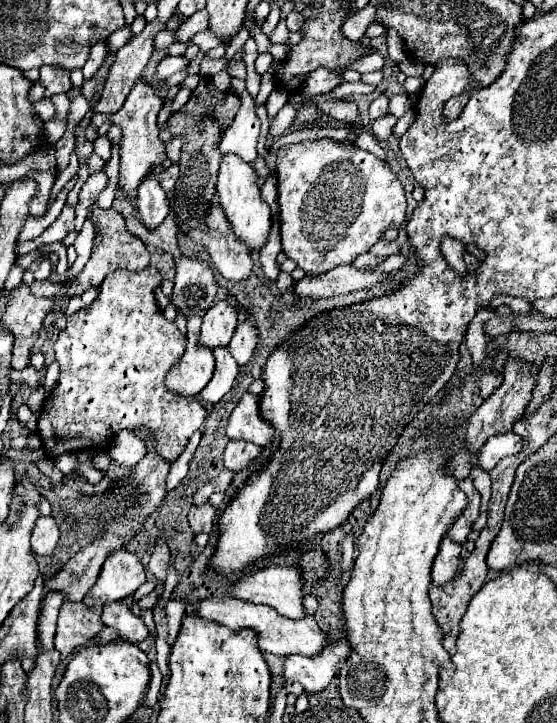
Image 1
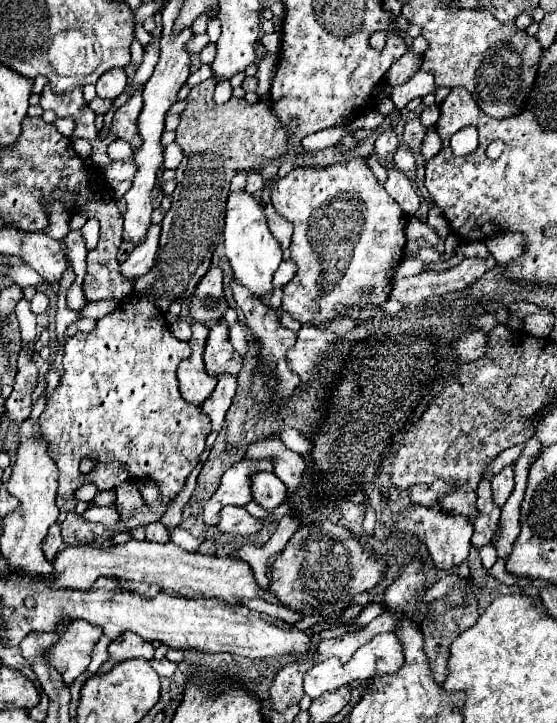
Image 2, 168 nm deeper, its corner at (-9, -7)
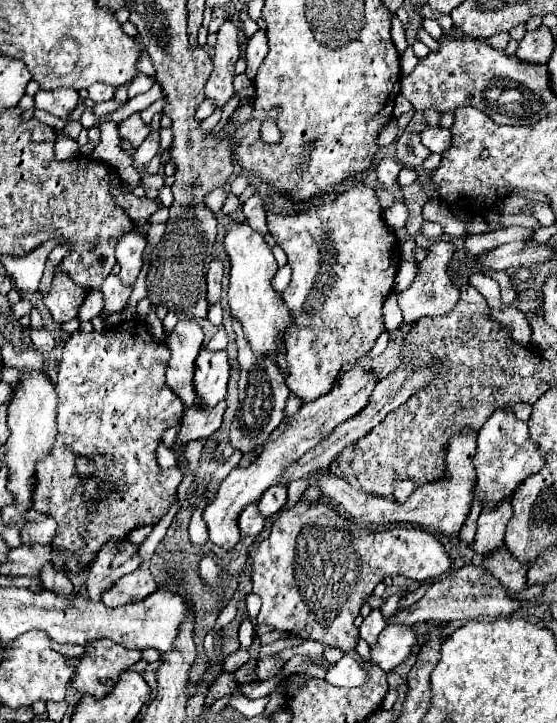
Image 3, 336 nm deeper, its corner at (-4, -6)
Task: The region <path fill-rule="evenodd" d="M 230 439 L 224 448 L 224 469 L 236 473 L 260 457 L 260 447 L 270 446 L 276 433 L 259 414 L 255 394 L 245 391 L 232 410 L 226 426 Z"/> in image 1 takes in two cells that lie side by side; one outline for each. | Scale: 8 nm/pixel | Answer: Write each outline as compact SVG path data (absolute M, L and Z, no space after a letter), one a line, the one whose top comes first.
M245 391L241 395L228 418L226 435L229 439L243 439L260 447L270 446L276 433L262 420L255 394Z
M230 439L224 448L224 469L236 473L260 457L260 446L243 439Z

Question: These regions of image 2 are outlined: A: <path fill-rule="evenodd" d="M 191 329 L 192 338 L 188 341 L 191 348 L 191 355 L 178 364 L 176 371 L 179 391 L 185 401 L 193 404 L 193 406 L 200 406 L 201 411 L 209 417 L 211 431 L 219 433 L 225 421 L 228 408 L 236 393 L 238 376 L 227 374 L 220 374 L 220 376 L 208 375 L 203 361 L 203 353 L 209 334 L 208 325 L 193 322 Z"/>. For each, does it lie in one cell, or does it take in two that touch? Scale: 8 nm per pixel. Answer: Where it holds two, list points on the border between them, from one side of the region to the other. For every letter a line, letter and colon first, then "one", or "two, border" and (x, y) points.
A: two, border (217, 376), (215, 386), (200, 406)

